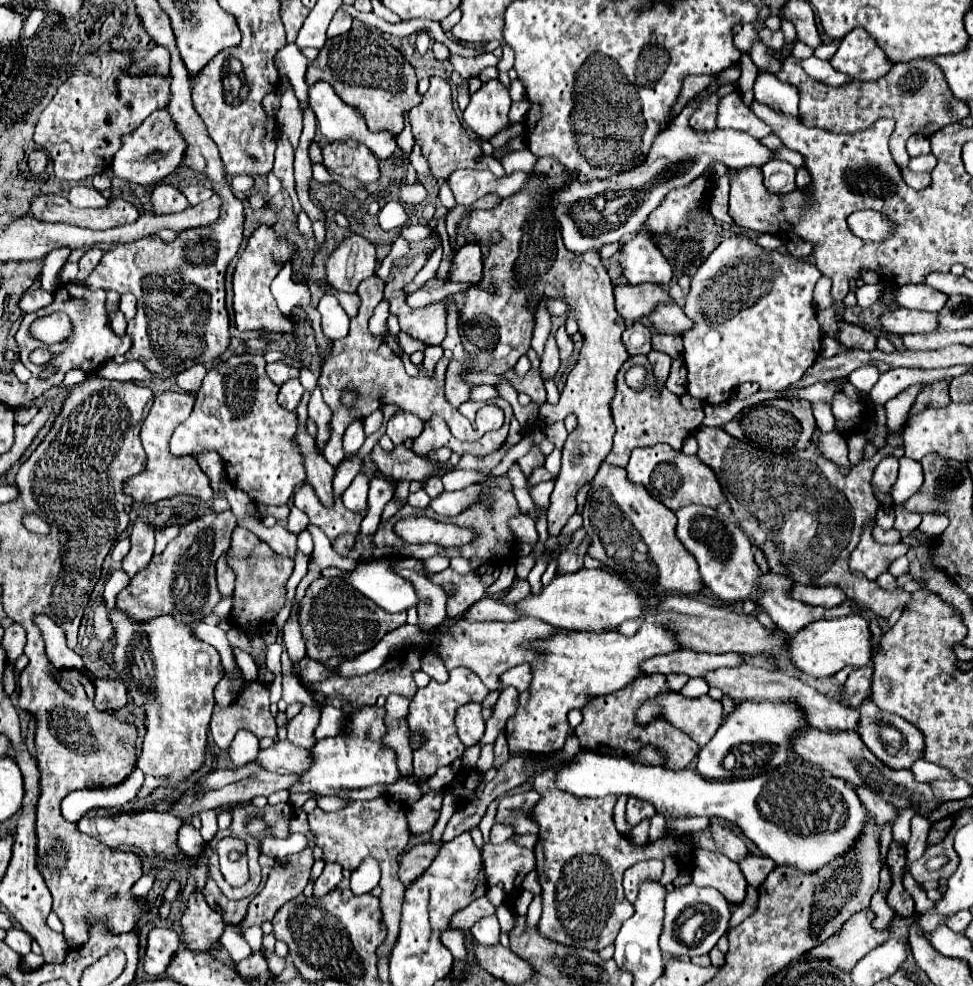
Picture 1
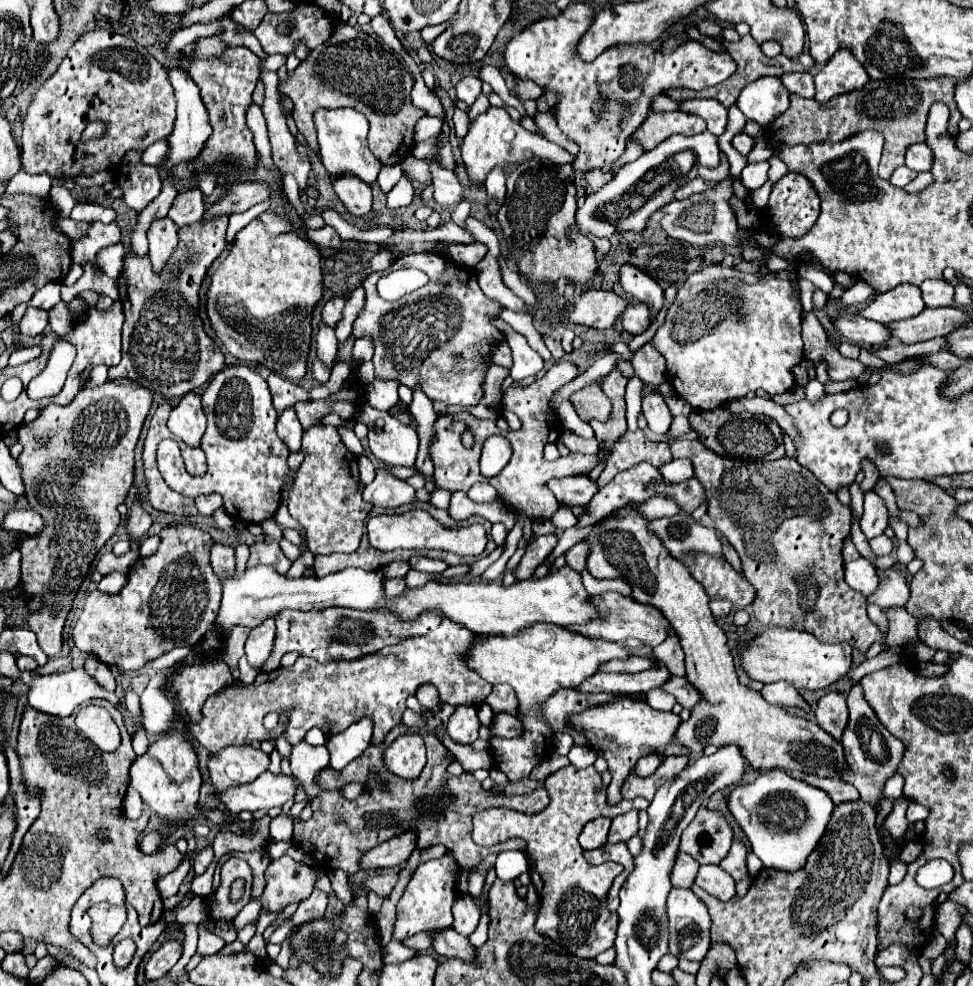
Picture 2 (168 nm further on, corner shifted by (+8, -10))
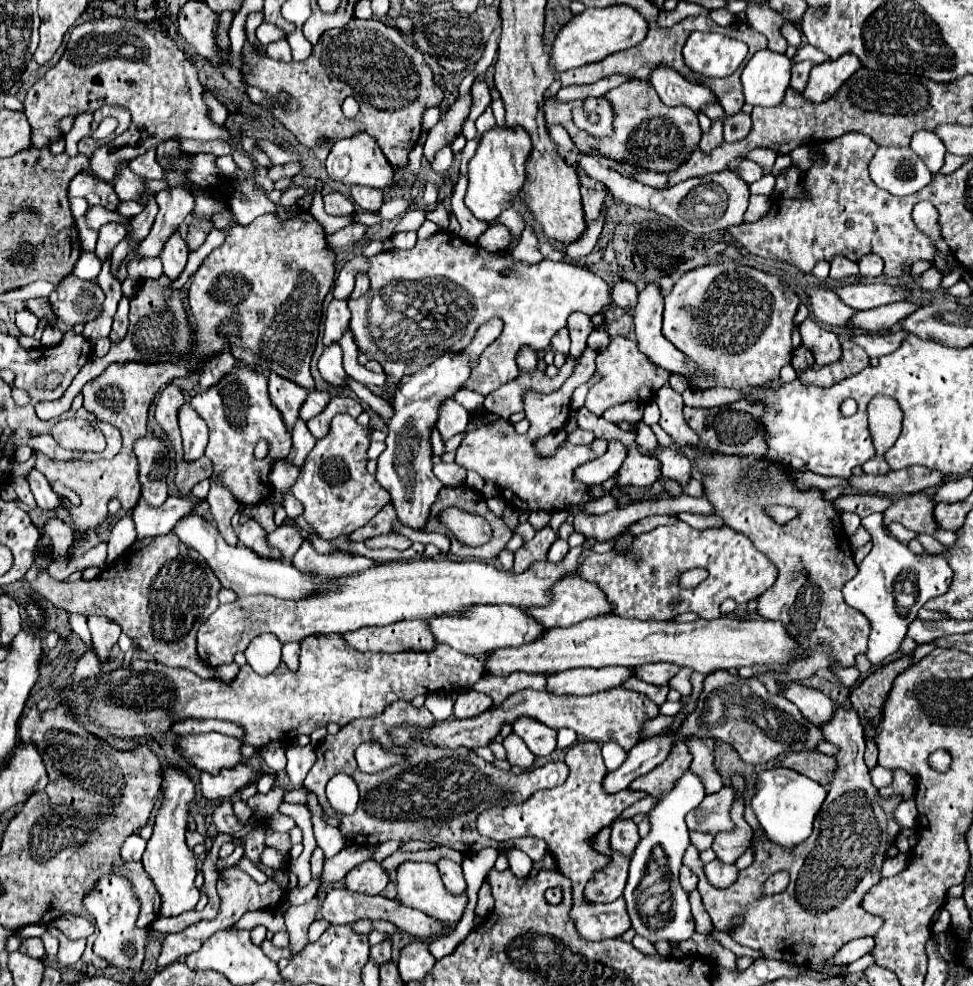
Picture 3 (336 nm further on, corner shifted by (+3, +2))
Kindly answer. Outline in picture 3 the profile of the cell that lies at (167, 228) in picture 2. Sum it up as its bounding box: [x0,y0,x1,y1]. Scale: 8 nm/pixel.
[159,231,189,279]

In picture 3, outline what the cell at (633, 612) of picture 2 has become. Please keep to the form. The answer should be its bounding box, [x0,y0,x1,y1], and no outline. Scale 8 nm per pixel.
[525,573,613,627]

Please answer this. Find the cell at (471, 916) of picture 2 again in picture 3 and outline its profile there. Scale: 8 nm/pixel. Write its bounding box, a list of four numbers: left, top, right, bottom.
[437,859,467,895]

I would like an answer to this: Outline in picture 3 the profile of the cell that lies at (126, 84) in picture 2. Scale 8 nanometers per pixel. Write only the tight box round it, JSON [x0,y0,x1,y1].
[23,17,231,183]

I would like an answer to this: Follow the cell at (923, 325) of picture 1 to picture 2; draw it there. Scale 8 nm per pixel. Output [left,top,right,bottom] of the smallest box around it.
[832,315,890,345]

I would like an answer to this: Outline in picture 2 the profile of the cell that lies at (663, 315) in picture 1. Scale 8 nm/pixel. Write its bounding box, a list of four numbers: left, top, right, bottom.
[620,303,650,335]

